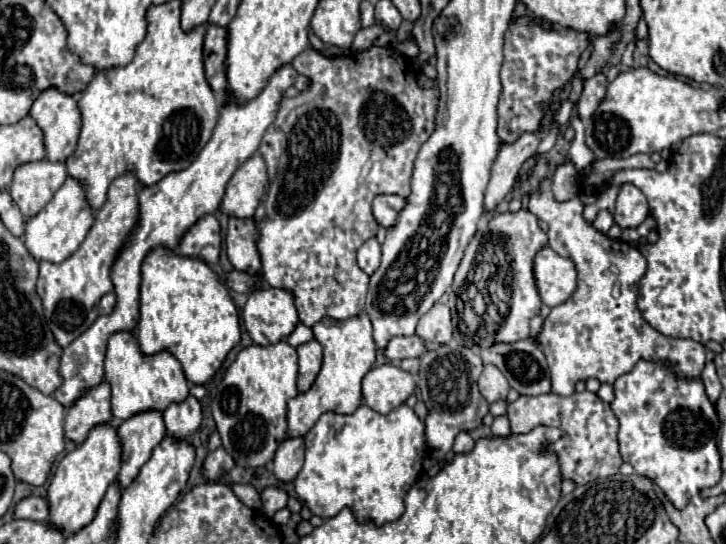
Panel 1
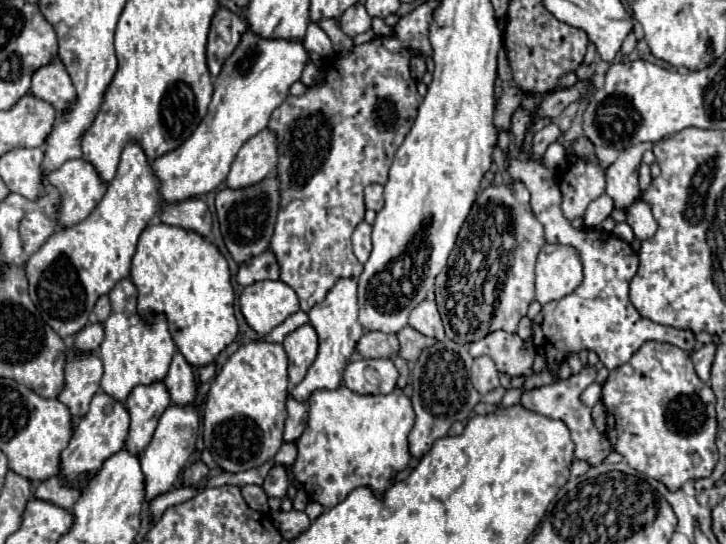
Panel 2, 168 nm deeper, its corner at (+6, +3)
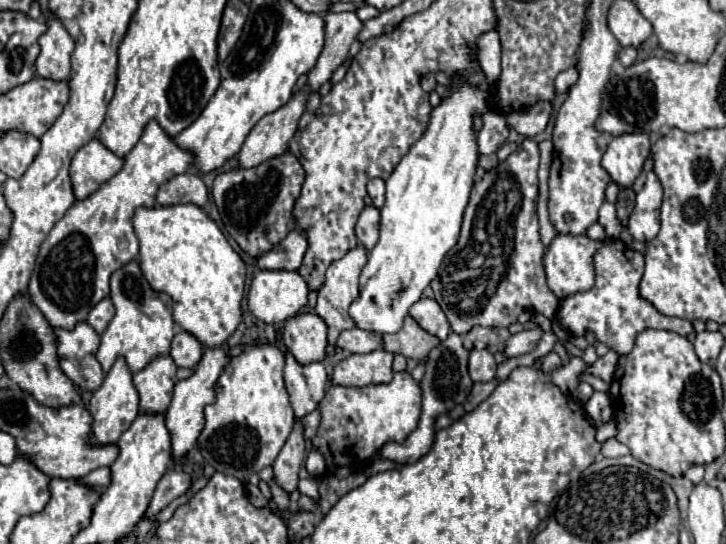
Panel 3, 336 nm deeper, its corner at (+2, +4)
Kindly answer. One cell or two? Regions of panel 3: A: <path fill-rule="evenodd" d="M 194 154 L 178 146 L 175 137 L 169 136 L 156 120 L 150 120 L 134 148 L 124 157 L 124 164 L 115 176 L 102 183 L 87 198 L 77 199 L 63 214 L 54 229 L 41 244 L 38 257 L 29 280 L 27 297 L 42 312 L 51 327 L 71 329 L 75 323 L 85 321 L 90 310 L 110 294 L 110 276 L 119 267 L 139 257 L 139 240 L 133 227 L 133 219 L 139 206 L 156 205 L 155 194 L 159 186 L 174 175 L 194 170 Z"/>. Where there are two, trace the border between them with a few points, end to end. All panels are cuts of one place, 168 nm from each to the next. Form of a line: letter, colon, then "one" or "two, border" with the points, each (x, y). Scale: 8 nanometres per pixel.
A: one

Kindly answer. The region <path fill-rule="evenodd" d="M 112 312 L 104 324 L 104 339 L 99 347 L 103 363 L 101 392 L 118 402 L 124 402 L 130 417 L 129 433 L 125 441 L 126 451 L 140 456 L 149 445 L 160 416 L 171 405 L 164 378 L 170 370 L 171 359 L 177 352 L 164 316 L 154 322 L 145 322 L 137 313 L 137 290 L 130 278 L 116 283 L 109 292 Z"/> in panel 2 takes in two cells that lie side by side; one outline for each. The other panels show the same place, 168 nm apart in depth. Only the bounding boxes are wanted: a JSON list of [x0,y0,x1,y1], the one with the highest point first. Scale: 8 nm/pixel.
[[99,278,177,402],[123,382,171,456]]

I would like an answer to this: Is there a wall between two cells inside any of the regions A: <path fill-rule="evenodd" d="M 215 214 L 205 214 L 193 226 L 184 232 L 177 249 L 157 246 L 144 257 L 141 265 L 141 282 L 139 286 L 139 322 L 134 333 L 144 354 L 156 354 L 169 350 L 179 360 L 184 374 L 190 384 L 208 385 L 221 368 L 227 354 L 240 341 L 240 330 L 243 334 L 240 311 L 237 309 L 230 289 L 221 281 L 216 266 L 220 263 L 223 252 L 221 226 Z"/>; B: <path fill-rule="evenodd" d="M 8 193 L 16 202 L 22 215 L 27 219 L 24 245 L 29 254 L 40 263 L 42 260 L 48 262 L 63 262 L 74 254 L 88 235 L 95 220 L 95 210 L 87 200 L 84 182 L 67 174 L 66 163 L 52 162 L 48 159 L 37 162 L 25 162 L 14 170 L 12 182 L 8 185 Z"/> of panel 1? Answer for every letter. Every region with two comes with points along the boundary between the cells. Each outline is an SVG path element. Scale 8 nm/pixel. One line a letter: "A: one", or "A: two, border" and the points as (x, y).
A: two, border (175, 250), (181, 255), (200, 257), (215, 266)
B: two, border (68, 175), (43, 208), (27, 219)

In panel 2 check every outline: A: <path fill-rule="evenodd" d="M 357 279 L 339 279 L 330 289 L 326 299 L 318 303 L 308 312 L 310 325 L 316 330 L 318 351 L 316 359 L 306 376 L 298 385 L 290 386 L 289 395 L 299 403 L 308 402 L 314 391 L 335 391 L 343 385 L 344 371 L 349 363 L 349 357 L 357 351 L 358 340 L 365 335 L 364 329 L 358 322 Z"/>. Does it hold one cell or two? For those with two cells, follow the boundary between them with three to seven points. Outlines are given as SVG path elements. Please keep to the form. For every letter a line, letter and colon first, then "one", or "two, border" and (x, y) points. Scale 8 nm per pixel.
A: one

